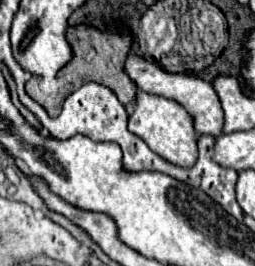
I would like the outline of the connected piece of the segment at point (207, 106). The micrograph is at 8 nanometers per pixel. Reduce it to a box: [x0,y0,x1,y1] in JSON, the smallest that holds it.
[125,54,223,136]

